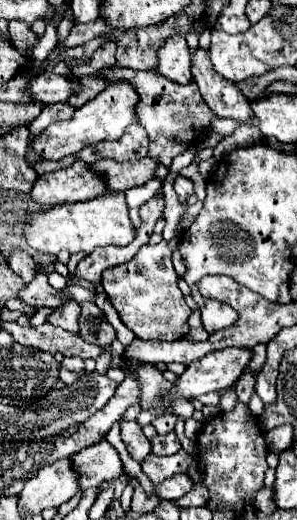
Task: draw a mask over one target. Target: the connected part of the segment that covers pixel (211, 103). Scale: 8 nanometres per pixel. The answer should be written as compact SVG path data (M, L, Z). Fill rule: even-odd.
M205 49L195 51L191 73L193 81L199 85L203 101L217 117L229 117L239 123L249 123L253 119L249 101L241 95L235 83L221 79L221 75L213 71L209 57L205 55Z

